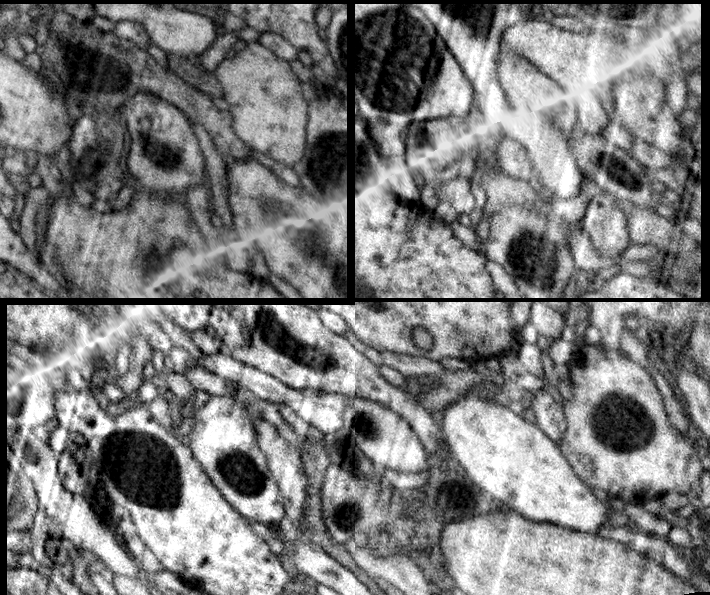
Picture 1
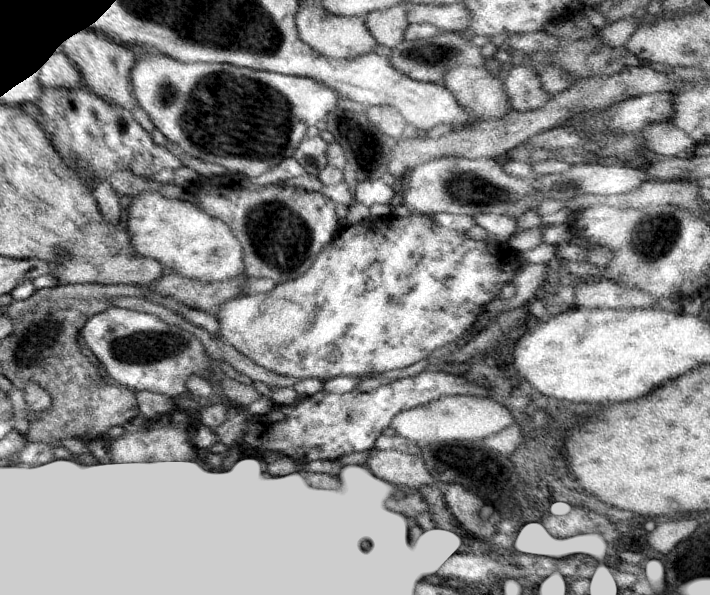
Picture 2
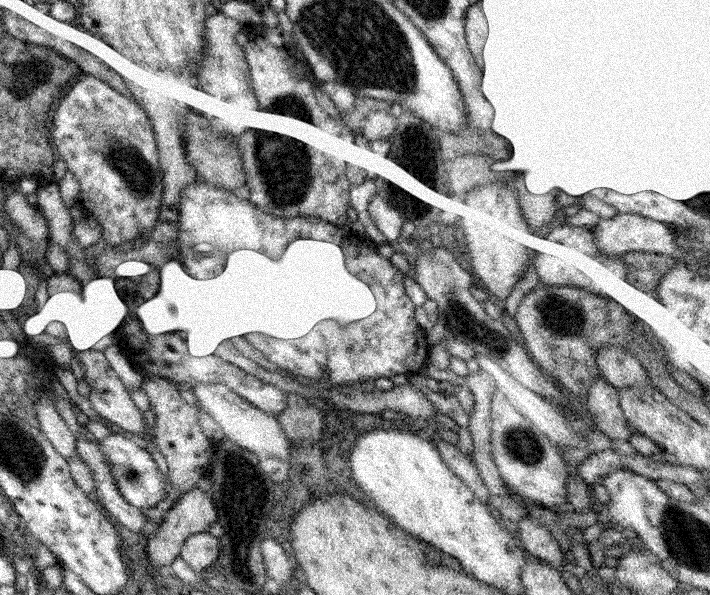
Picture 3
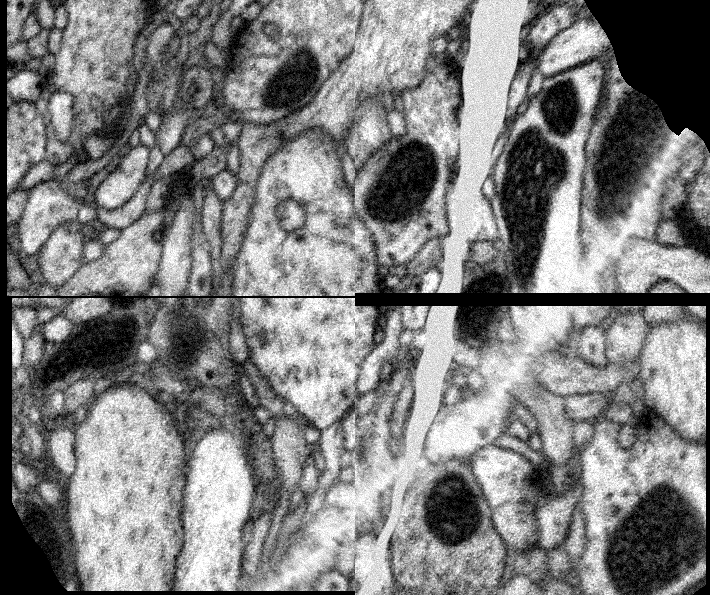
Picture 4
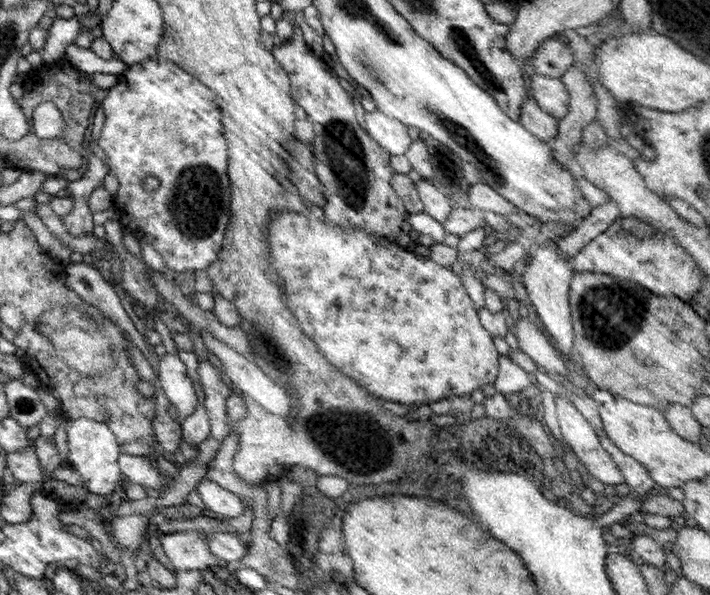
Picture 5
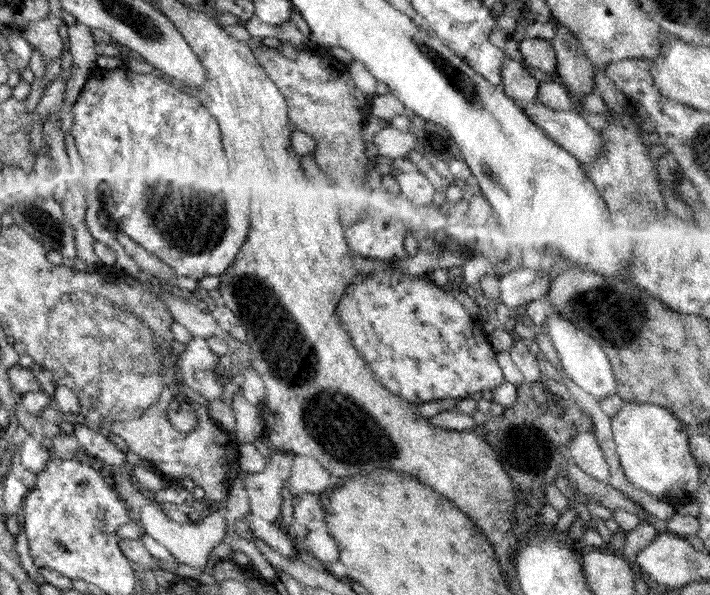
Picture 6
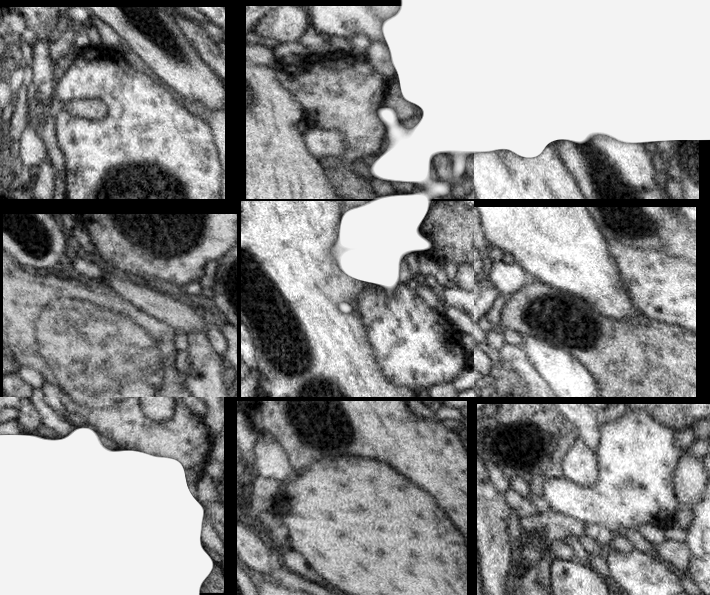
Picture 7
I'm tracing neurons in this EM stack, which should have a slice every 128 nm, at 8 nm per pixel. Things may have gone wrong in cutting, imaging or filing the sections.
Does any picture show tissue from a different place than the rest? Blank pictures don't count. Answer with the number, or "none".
none

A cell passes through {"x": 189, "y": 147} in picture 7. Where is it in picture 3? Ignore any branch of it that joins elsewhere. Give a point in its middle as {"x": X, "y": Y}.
{"x": 105, "y": 141}

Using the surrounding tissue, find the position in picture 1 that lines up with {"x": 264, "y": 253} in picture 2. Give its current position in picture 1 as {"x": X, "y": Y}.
{"x": 319, "y": 161}

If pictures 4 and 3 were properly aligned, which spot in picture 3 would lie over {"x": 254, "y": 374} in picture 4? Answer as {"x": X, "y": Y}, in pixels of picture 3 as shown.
{"x": 349, "y": 397}

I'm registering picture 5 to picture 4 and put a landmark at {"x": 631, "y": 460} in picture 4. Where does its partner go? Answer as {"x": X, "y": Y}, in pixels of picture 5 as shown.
{"x": 665, "y": 153}

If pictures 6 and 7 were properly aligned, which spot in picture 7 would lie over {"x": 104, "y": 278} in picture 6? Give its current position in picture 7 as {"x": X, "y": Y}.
{"x": 87, "y": 285}

